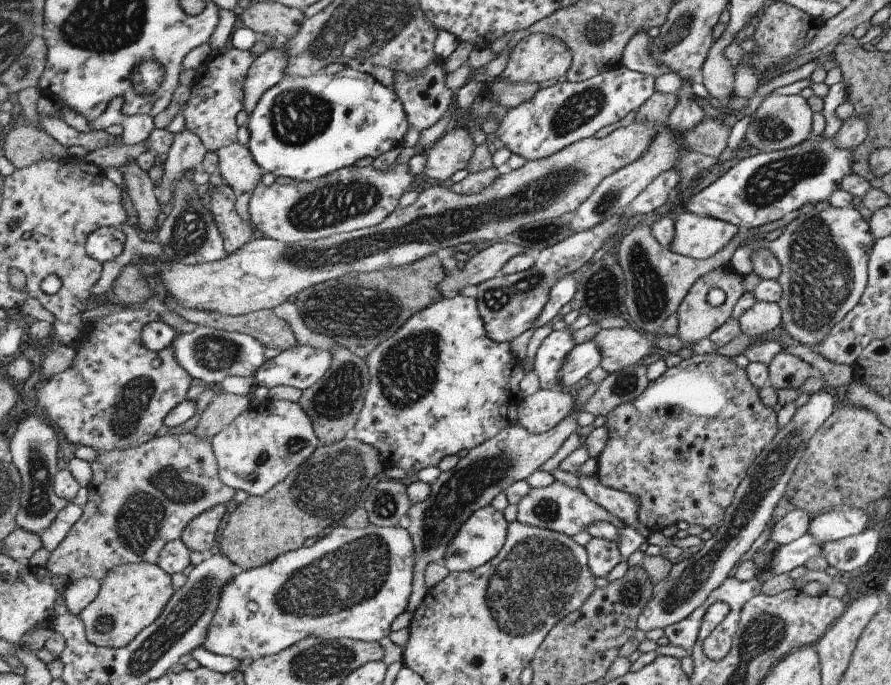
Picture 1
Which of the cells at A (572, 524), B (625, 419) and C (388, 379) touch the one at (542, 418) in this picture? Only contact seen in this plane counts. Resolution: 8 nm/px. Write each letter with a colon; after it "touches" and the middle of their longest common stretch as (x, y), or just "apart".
A: apart
B: apart
C: touches (518, 411)

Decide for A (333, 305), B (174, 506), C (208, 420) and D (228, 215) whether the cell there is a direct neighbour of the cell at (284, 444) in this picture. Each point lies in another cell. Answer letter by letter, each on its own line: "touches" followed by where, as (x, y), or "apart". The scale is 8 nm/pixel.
A: apart
B: touches (217, 469)
C: touches (231, 422)
D: apart

